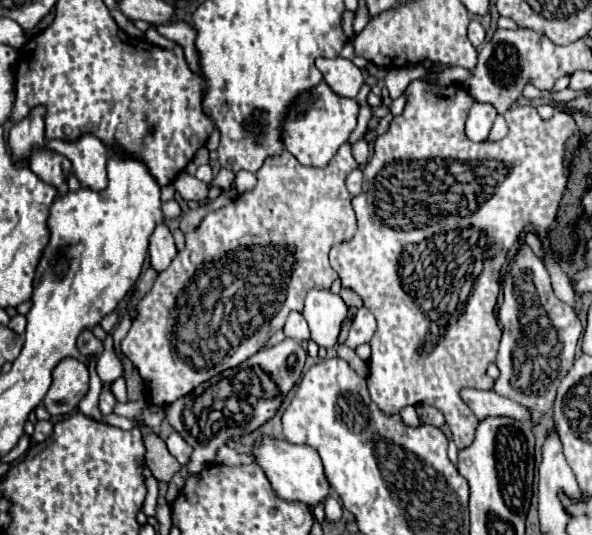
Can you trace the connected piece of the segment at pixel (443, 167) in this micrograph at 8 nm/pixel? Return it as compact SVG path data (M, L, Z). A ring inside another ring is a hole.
M424 77L424 79L414 79L406 91L406 107L404 113L394 117L390 123L390 129L376 137L374 141L374 155L368 161L368 165L364 165L364 197L366 197L366 205L360 203L360 227L354 235L354 239L350 239L348 245L338 245L332 247L330 251L330 263L332 267L338 271L342 287L344 289L352 289L354 293L358 293L362 297L364 307L368 307L372 311L372 315L378 321L378 329L370 341L372 345L372 357L368 361L368 369L370 369L370 379L368 379L368 389L370 389L370 397L372 401L388 415L398 413L404 405L416 405L416 403L428 403L432 407L436 407L438 411L444 413L446 423L450 425L454 443L458 449L464 449L472 443L474 439L474 429L478 425L476 415L468 409L468 405L464 405L464 401L460 399L460 389L462 387L476 387L476 389L492 389L494 379L490 379L486 375L486 367L490 363L496 361L496 353L498 353L498 345L500 345L500 327L496 321L496 305L498 305L498 297L500 297L500 283L498 283L498 269L504 263L504 257L510 249L510 245L522 235L522 231L532 229L536 231L540 237L546 237L548 227L552 223L552 219L556 217L558 205L562 201L564 189L566 189L566 175L564 175L564 141L576 133L576 123L572 119L572 115L564 113L564 111L556 111L552 119L540 119L540 115L536 113L536 109L532 105L518 105L512 107L504 113L506 123L508 123L508 135L500 141L482 141L482 143L474 143L466 137L464 133L464 121L468 115L468 109L472 107L472 97L468 97L468 91L462 85L438 85L434 79ZM410 219L420 219L420 225L416 227L416 223L412 223L412 227L408 225Z

